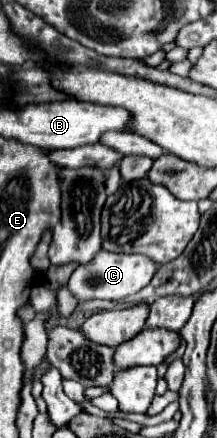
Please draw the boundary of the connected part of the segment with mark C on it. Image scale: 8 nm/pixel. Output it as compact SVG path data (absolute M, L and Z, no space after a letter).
M100 250L90 262L74 270L74 274L68 280L68 290L74 294L78 302L84 302L84 300L116 302L148 286L154 272L156 272L156 264L150 258L144 258L142 254L112 254L112 252Z

